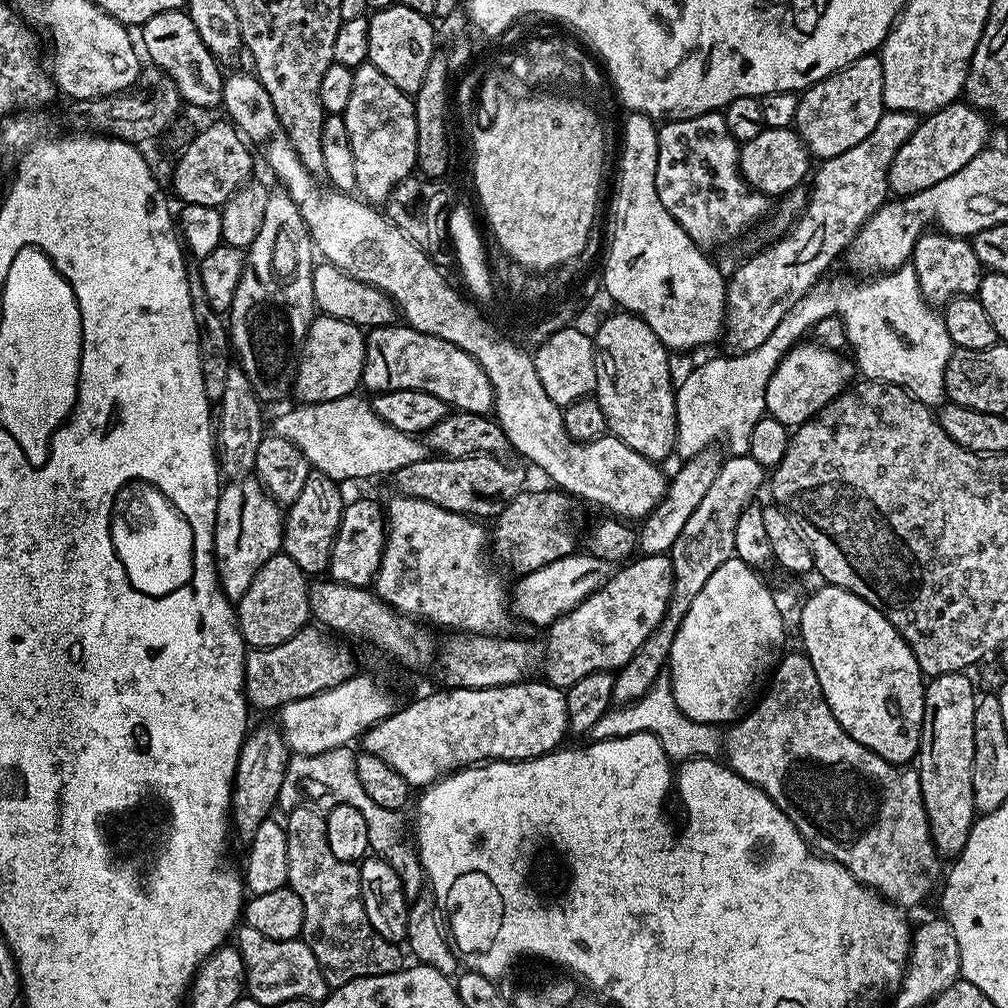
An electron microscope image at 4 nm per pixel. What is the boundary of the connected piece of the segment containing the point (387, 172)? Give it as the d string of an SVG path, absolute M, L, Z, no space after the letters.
M361 64L352 77L354 86L350 90L350 102L346 102L342 115L350 134L350 147L354 149L354 174L358 174L356 187L367 203L380 206L396 192L396 184L409 179L416 168L416 105L409 93L398 90L398 86L372 64Z

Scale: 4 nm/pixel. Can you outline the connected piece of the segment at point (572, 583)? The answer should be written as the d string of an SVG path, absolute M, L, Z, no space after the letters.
M575 552L556 559L536 571L525 573L510 596L510 606L515 614L541 628L548 627L560 616L568 613L594 593L609 579L614 571L611 561L600 559L589 552Z

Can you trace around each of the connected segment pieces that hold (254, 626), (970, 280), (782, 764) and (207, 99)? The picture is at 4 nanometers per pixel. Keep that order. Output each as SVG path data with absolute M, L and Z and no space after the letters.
M277 554L254 574L254 582L246 589L246 594L235 605L236 624L240 627L240 633L245 645L249 649L273 648L282 646L294 634L298 634L309 623L308 610L309 577L294 562L294 558Z
M939 230L925 231L912 251L911 268L916 272L924 300L933 306L949 304L955 296L976 296L980 290L982 266L978 254L963 236L947 236Z
M796 651L797 653L790 652L776 665L770 677L771 687L759 697L755 707L727 729L722 740L722 748L726 756L728 752L728 757L726 757L728 767L737 772L742 779L761 788L774 802L774 806L778 806L778 810L782 810L782 814L786 814L786 818L790 818L790 822L794 822L796 829L804 835L805 840L819 855L829 860L836 860L842 866L846 866L846 870L850 870L850 874L854 874L856 880L860 881L861 884L867 884L872 891L879 892L884 899L895 902L897 907L907 908L906 906L922 903L931 894L932 887L935 884L937 887L938 881L941 879L942 868L940 872L940 863L942 863L942 857L937 852L930 834L930 826L926 818L926 806L922 802L919 771L912 766L886 762L866 746L854 742L854 738L850 738L850 734L846 734L846 730L842 730L842 726L834 718L830 706L824 701L824 695L818 686L818 674L814 674L814 666L808 661L808 657L799 651Z
M175 8L162 14L154 14L139 29L144 39L142 52L150 59L151 67L160 68L178 86L181 101L185 105L193 104L196 108L217 108L224 103L225 73L220 73L221 61L212 56L198 32L194 22L184 10Z

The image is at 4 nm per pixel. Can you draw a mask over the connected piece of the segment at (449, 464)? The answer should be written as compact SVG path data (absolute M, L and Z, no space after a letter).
M432 454L427 460L410 462L410 466L402 466L402 470L394 473L395 491L401 496L412 496L415 500L442 506L447 512L473 518L495 518L525 487L523 474L514 465L504 463L508 462L499 456L454 458Z

